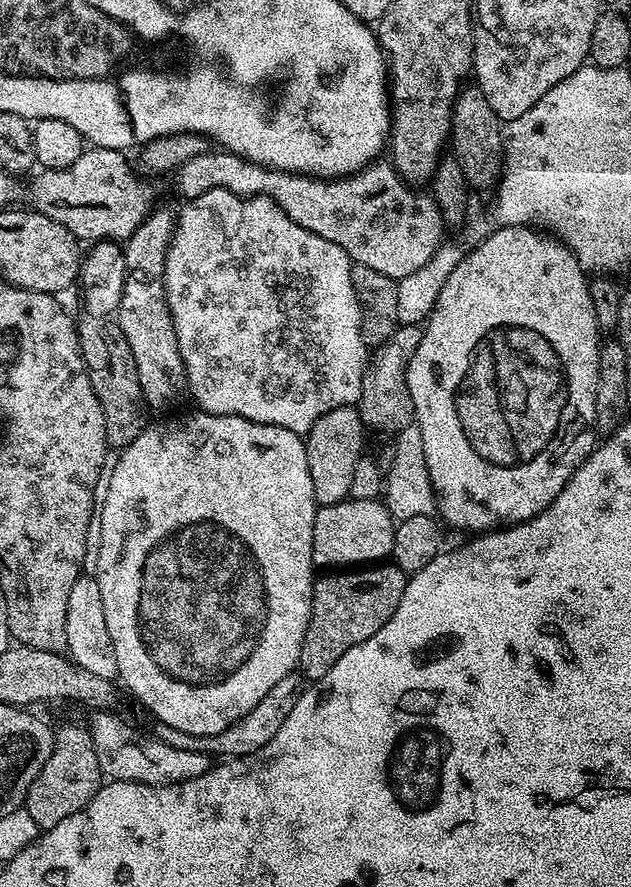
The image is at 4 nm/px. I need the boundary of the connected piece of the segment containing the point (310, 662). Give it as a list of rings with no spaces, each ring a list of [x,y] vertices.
[[[384,562],[379,566],[364,566],[359,570],[332,570],[327,574],[320,574],[315,577],[312,585],[312,609],[310,618],[306,626],[306,638],[302,638],[302,650],[300,651],[299,671],[302,673],[305,681],[311,682],[320,680],[350,650],[350,646],[358,646],[366,642],[390,618],[394,618],[394,610],[398,610],[398,602],[402,602],[402,594],[408,585],[409,573],[401,570],[394,562]]]

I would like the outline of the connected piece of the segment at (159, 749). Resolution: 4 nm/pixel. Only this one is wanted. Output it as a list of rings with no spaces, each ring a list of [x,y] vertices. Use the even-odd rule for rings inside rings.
[[[96,710],[91,713],[90,731],[94,750],[98,754],[98,766],[108,780],[122,782],[138,782],[139,784],[177,784],[190,778],[198,778],[198,774],[206,774],[213,767],[214,760],[207,751],[199,747],[194,750],[178,750],[177,747],[166,746],[151,734],[139,732],[131,728],[126,721],[112,710]]]

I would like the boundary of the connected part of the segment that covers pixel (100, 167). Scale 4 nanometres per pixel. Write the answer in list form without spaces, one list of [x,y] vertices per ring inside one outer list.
[[[85,147],[84,153],[69,168],[37,171],[38,174],[33,178],[32,185],[26,188],[26,196],[36,203],[33,204],[35,211],[41,212],[46,218],[54,218],[54,222],[66,226],[66,230],[70,230],[70,234],[74,234],[77,241],[126,242],[130,234],[134,234],[134,230],[138,230],[141,222],[148,217],[154,207],[154,201],[152,201],[152,188],[148,185],[149,181],[139,175],[130,163],[129,157],[127,160],[124,156],[127,155],[119,148]]]

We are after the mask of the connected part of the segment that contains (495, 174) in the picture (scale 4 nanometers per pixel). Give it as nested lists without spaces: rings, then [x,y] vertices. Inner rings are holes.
[[[475,86],[460,89],[452,107],[452,130],[450,133],[450,152],[462,166],[469,189],[497,187],[504,167],[504,129],[498,114],[494,114],[486,94]]]

